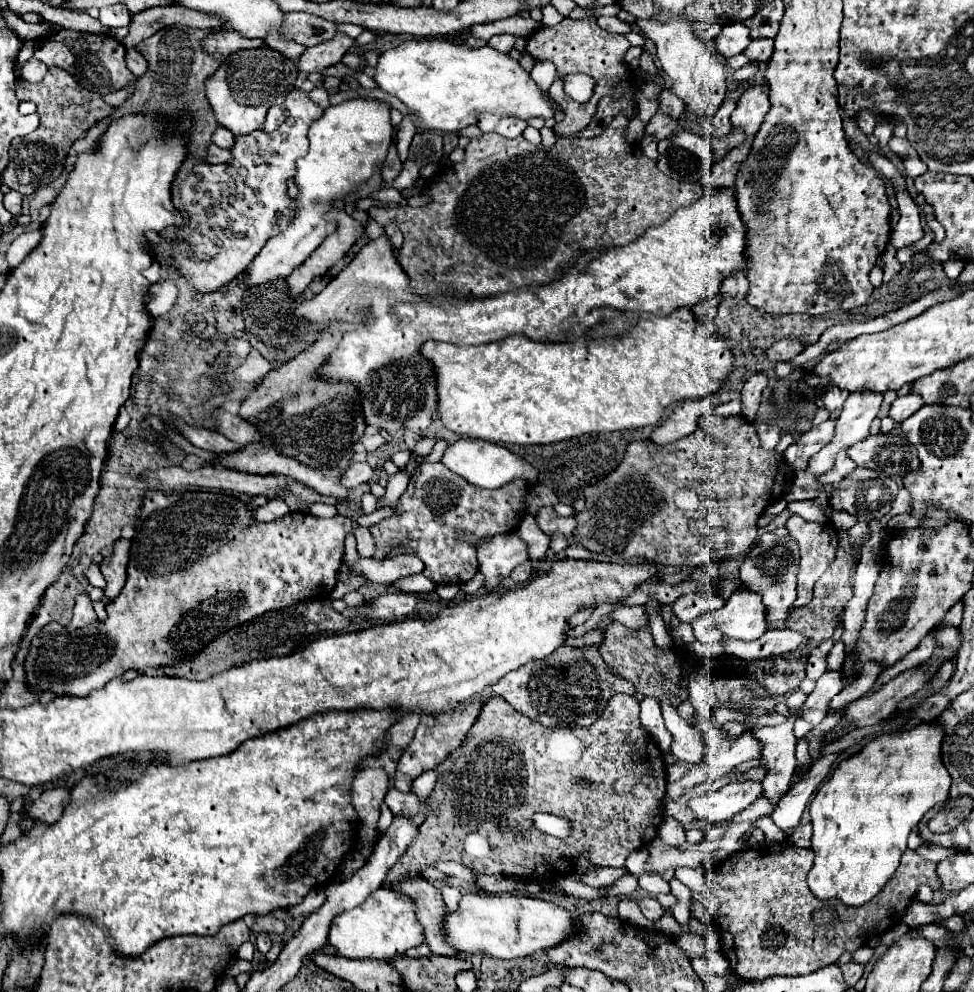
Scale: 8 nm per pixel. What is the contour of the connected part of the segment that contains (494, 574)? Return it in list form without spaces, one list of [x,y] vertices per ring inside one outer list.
[[[514,531],[496,535],[478,545],[478,565],[486,577],[488,591],[500,585],[500,577],[508,577],[516,565],[528,559],[528,545]]]

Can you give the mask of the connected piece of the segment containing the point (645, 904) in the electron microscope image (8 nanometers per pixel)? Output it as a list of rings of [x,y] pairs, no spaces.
[[[640,899],[640,909],[648,921],[658,921],[662,917],[662,905],[656,899]]]

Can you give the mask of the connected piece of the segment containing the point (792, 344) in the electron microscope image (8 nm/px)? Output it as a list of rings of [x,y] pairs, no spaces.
[[[782,339],[778,343],[774,343],[770,349],[766,349],[766,357],[776,363],[776,361],[788,361],[792,357],[796,357],[798,353],[802,353],[806,347],[806,343],[798,341],[798,339]]]

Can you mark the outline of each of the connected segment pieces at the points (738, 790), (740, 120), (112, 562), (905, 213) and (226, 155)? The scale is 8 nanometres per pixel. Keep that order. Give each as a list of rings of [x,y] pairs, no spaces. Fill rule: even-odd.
[[[744,781],[744,783],[730,783],[716,793],[696,797],[690,801],[690,809],[698,819],[710,823],[724,823],[746,809],[762,795],[762,783],[758,781]]]
[[[756,85],[738,99],[730,119],[732,119],[732,125],[742,129],[746,135],[756,135],[768,111],[770,111],[768,87]]]
[[[118,539],[114,543],[114,549],[108,557],[102,559],[100,563],[100,571],[106,579],[106,597],[114,599],[120,589],[126,583],[126,565],[128,565],[128,551],[130,551],[130,541],[128,539]]]
[[[896,191],[896,201],[898,201],[898,209],[900,209],[900,221],[894,225],[890,243],[892,243],[892,247],[902,249],[902,247],[908,247],[920,240],[924,236],[924,229],[920,223],[920,211],[918,211],[916,203],[912,201],[910,193]]]
[[[214,143],[208,145],[208,155],[206,155],[208,163],[228,163],[228,159],[230,159],[230,151],[226,151]]]

